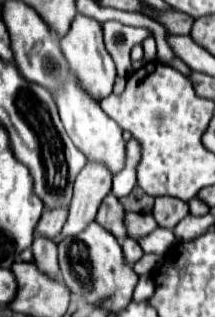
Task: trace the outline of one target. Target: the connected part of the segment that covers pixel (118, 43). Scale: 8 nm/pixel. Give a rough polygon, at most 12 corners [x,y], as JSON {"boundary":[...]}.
{"boundary":[[104,22],[104,44],[126,78],[132,46],[152,32],[146,28]]}

